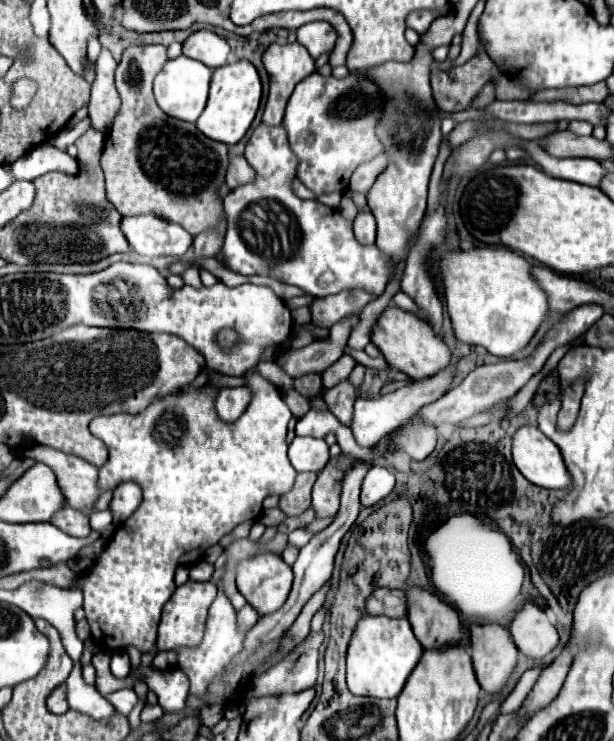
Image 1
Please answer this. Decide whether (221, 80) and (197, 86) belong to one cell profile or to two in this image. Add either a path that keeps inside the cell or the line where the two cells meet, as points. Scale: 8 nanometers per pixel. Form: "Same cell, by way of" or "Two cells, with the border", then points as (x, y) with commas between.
Two cells, with the border (195, 124), (195, 122), (200, 118), (202, 111), (204, 111), (204, 109), (206, 108), (206, 103), (209, 95), (209, 86), (211, 83), (213, 70)

